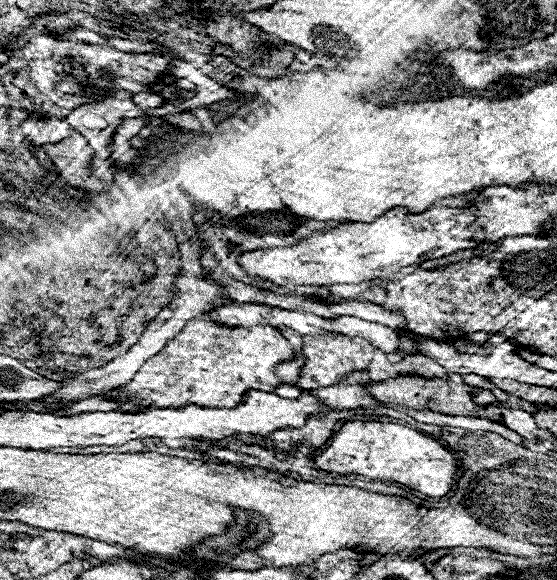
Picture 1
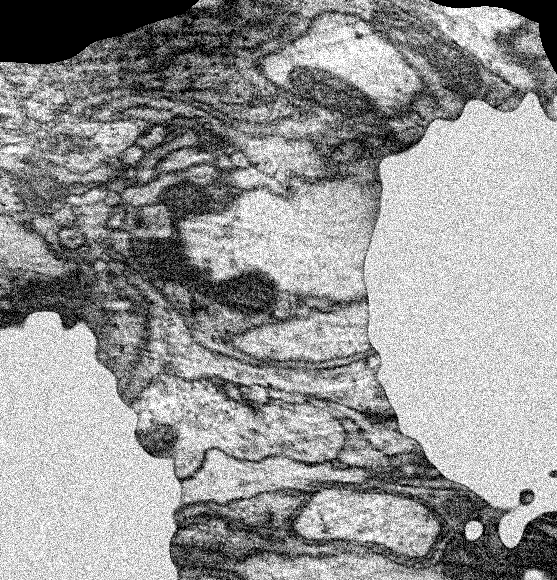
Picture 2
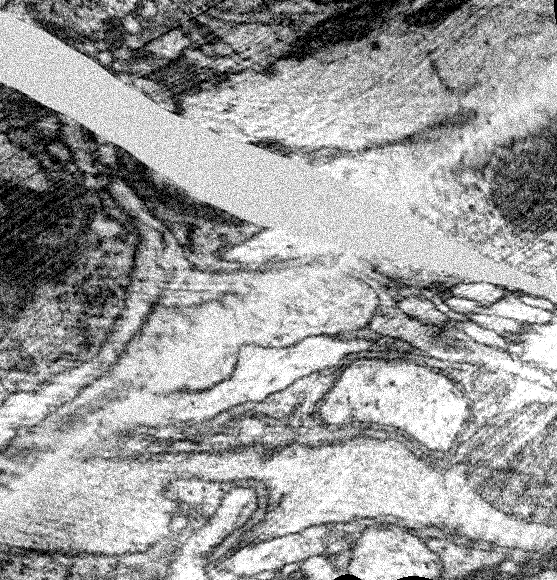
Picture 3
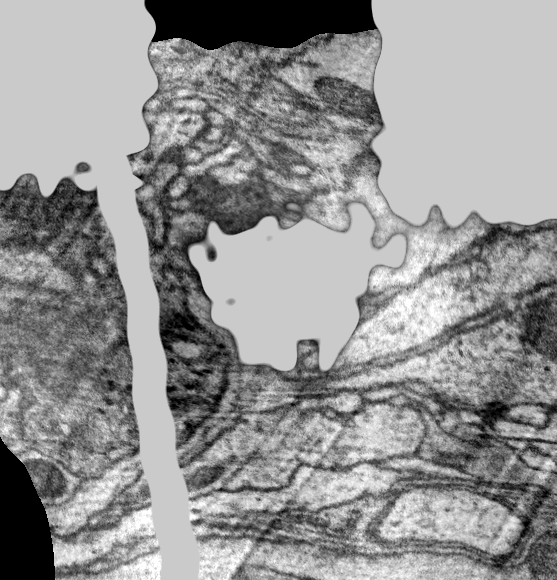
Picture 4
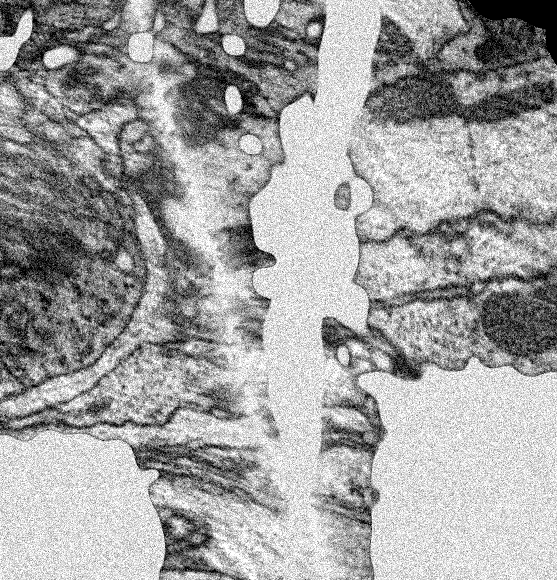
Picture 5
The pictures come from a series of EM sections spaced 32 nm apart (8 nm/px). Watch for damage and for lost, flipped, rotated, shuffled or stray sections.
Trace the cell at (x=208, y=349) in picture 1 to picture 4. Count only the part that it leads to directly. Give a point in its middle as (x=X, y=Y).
(x=259, y=453)

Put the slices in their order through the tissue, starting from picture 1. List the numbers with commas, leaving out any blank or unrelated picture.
1, 5, 4, 3, 2

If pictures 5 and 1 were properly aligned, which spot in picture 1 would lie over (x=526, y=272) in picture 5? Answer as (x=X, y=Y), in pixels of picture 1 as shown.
(x=543, y=231)

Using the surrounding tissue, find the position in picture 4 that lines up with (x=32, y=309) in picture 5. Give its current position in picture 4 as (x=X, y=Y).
(x=53, y=404)

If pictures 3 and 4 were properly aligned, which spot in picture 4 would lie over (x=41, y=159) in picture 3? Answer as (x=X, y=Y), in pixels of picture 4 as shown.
(x=81, y=271)

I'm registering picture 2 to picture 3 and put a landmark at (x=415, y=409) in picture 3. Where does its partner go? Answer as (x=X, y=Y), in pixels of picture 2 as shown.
(x=390, y=529)

